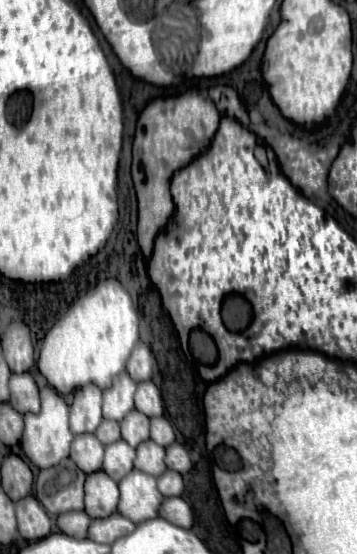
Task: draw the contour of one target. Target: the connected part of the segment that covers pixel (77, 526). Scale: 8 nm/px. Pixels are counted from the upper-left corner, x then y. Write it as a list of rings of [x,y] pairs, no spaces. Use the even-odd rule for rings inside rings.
[[[66,512],[58,516],[58,526],[64,534],[72,538],[86,538],[88,536],[88,526],[90,526],[90,516],[86,512]]]

